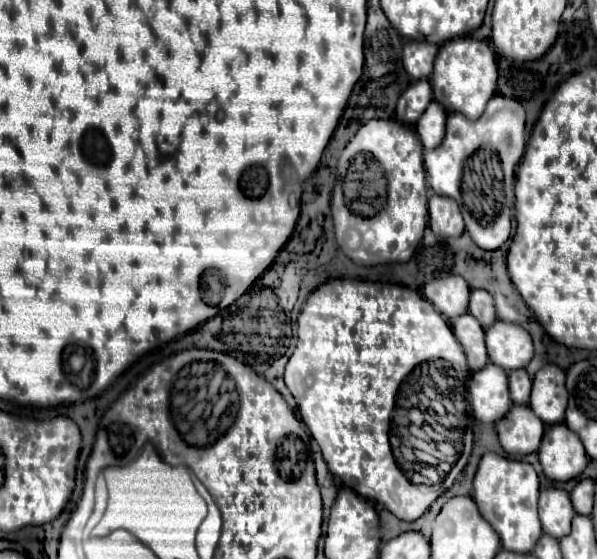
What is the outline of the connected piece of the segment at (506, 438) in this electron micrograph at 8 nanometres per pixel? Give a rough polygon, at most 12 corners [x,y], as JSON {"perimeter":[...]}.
{"perimeter":[[512,406],[496,422],[508,454],[532,454],[544,424],[530,406]]}

